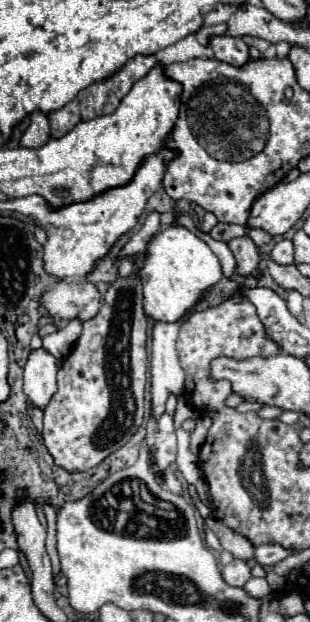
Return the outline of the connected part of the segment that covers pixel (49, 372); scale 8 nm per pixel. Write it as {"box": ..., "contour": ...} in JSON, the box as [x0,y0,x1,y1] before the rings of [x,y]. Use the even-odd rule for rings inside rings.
{"box":[25,348,59,410],"contour":[[[43,348],[29,354],[29,360],[25,364],[25,394],[39,410],[45,410],[57,392],[57,370],[59,360],[47,354]]]}

